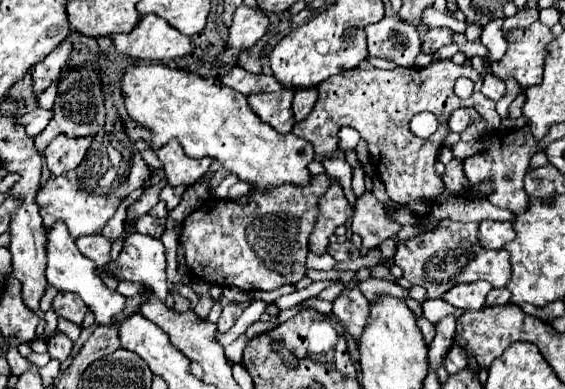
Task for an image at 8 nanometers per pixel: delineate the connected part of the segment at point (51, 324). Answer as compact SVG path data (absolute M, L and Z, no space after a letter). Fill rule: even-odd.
M47 310L45 314L43 314L43 320L45 320L45 332L43 332L43 340L51 334L51 332L55 332L57 330L57 314L53 312L53 310Z

